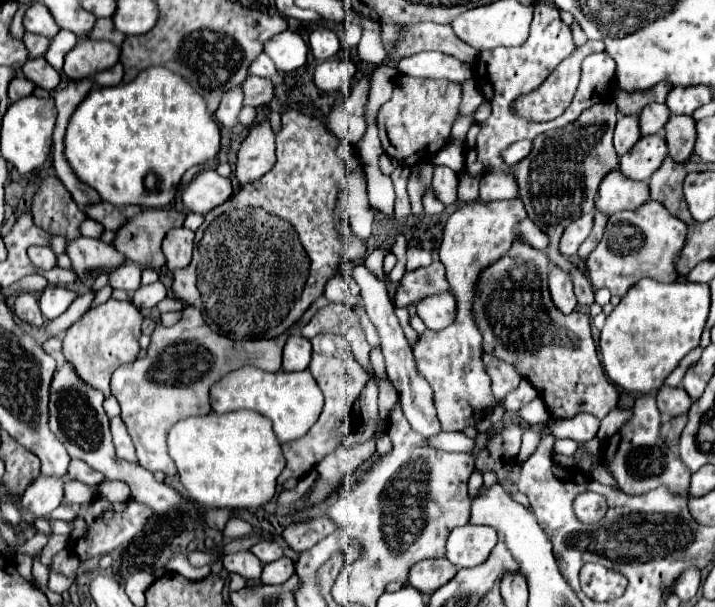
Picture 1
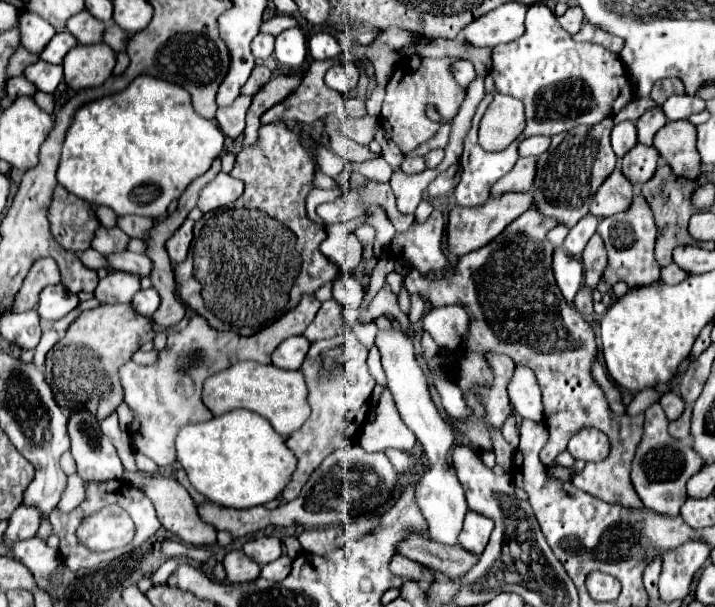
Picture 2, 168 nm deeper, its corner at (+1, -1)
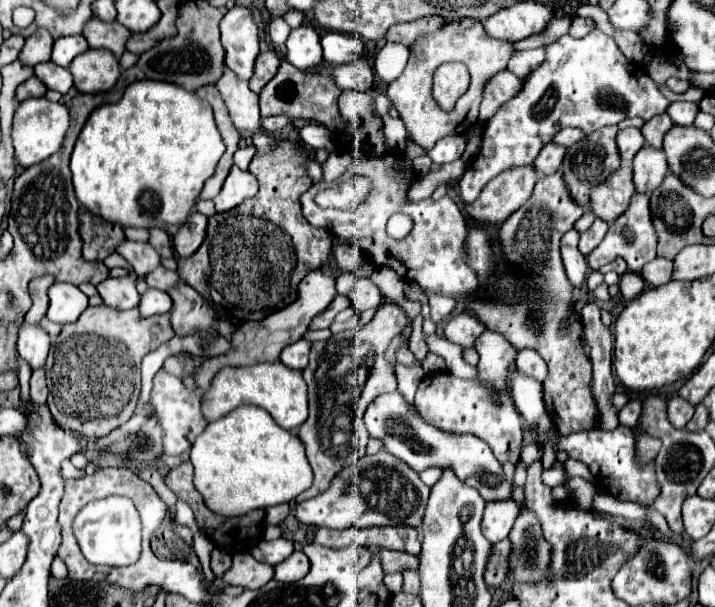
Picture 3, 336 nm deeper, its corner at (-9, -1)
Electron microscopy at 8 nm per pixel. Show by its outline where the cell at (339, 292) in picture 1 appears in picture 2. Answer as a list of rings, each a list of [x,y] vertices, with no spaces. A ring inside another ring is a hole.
[[[340,274],[334,280],[332,294],[344,308],[358,308],[362,304],[362,298],[364,298],[364,286],[354,276]]]

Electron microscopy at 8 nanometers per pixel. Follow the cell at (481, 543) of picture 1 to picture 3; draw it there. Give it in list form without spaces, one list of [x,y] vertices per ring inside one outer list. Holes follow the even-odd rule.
[[[512,498],[506,500],[490,500],[484,510],[484,520],[482,520],[482,534],[492,542],[500,542],[508,538],[516,518],[520,514],[518,504]]]

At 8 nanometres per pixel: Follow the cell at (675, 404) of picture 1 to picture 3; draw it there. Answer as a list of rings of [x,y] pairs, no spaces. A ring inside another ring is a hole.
[[[676,396],[668,402],[668,420],[676,428],[684,428],[686,422],[692,418],[692,414],[694,414],[694,406],[690,402],[682,400],[680,396]]]

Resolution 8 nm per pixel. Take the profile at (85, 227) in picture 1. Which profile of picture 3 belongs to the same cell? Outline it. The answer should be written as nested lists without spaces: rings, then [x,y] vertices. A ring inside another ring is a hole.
[[[126,240],[126,242],[122,242],[122,246],[116,252],[134,266],[134,272],[138,276],[146,276],[160,264],[160,256],[156,254],[156,250],[150,244]]]

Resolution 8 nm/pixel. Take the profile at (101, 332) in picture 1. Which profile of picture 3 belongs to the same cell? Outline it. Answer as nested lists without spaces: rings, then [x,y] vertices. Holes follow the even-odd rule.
[[[108,306],[86,308],[80,318],[72,324],[66,324],[58,334],[58,344],[52,354],[52,364],[46,366],[48,372],[48,408],[56,424],[68,428],[70,432],[86,438],[102,438],[110,430],[128,422],[136,410],[140,394],[140,362],[142,358],[156,350],[160,344],[168,342],[174,336],[170,326],[170,314],[142,318],[138,308],[132,310],[114,310]]]

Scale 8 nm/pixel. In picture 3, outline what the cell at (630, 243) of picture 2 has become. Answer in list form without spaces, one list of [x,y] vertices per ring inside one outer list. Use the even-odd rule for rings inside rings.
[[[642,192],[632,194],[628,210],[624,214],[620,214],[620,218],[616,218],[610,224],[610,230],[604,236],[604,240],[594,248],[594,252],[590,252],[588,264],[590,264],[592,270],[598,270],[600,266],[604,266],[604,264],[612,262],[614,258],[622,256],[632,272],[640,272],[646,262],[656,258],[656,240],[658,238],[656,238],[654,226],[650,222],[650,204],[648,202],[650,202],[648,194],[642,194]]]

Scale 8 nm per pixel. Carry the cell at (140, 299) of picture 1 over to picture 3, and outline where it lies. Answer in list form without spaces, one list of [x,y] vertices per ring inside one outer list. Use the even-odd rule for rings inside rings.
[[[148,288],[142,296],[140,296],[140,314],[142,316],[154,316],[154,314],[164,314],[164,312],[170,312],[172,308],[172,298],[162,292],[162,290],[152,290]]]

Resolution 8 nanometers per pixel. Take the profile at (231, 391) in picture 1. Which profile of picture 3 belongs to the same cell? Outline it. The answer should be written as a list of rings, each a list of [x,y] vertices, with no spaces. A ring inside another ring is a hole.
[[[264,362],[246,368],[224,366],[212,378],[212,384],[204,394],[206,396],[202,396],[202,416],[206,422],[218,420],[242,404],[254,404],[268,410],[276,424],[290,432],[296,432],[294,428],[298,428],[308,418],[307,385],[302,372],[288,368],[282,362]]]

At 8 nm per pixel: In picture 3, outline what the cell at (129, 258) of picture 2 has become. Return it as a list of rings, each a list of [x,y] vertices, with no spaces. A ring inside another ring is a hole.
[[[158,266],[156,270],[152,270],[146,276],[146,284],[148,284],[148,288],[170,292],[174,286],[180,284],[180,276],[176,272],[172,272],[172,270],[166,270],[164,266]]]

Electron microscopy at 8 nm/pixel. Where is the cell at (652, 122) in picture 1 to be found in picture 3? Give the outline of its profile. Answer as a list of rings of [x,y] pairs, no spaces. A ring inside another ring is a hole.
[[[658,114],[642,126],[642,136],[652,148],[662,148],[662,138],[672,126],[674,124],[672,124],[668,114]]]

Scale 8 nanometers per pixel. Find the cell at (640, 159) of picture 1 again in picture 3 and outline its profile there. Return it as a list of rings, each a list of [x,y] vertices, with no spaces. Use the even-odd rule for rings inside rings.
[[[644,146],[634,156],[634,186],[638,192],[650,194],[658,184],[662,184],[668,174],[666,158],[662,150],[654,150],[652,146]]]

